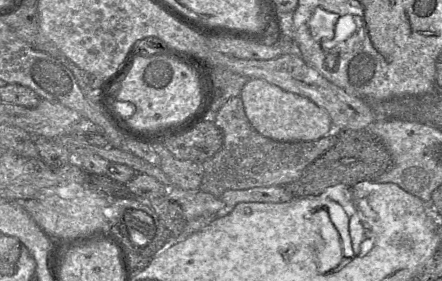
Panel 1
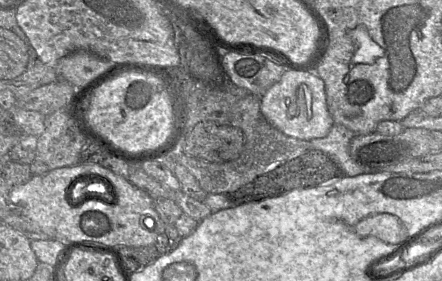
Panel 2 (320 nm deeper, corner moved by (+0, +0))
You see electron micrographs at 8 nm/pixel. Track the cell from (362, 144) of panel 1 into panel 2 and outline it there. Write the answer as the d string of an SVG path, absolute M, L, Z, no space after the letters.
M311 149L306 153L280 164L278 167L263 173L252 181L241 186L233 193L227 194L235 205L249 203L250 201L263 196L280 196L297 188L314 187L326 181L330 181L341 174L339 166L331 157L322 151Z

